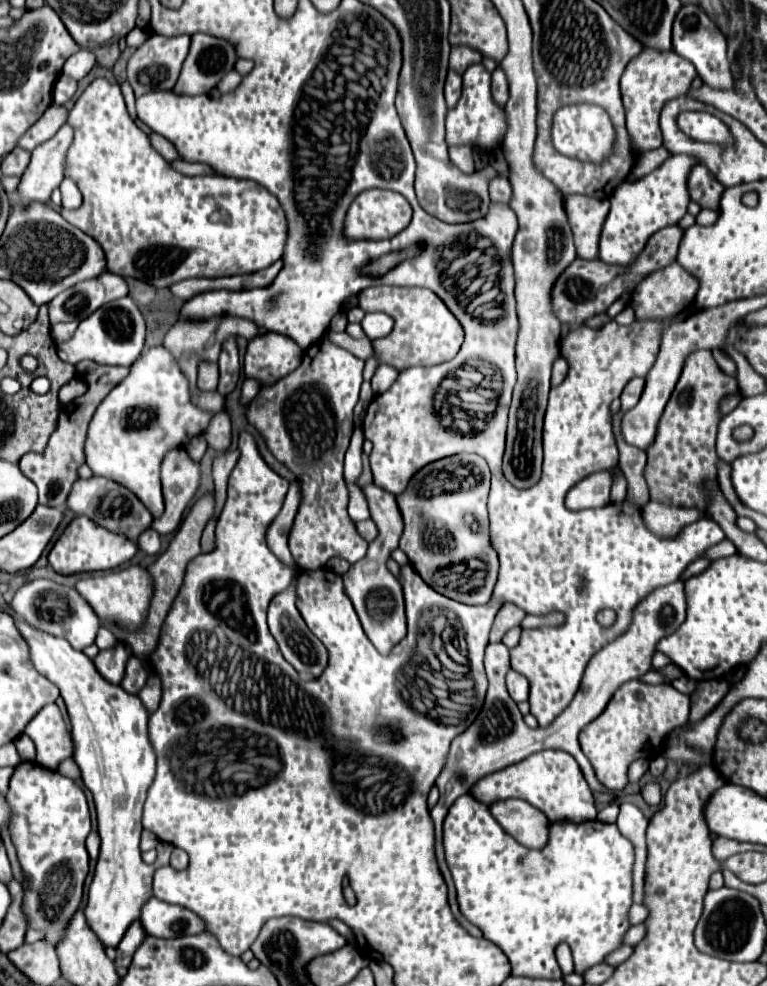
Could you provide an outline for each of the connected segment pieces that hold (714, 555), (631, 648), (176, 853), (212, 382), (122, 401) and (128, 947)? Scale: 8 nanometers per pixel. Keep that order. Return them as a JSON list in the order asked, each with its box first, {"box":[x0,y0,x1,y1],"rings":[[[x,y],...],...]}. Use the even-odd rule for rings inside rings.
[{"box":[701,539,737,561],"rings":[[[723,539],[721,543],[709,547],[701,557],[709,559],[709,561],[715,561],[715,559],[721,559],[721,557],[731,557],[731,555],[735,555],[735,553],[737,553],[737,551],[735,551],[735,545],[733,545],[731,541],[727,541],[727,539]]]},{"box":[431,581,685,937],"rings":[[[675,581],[671,585],[659,587],[655,589],[651,595],[647,595],[647,599],[641,601],[641,605],[635,607],[633,611],[633,621],[631,627],[625,635],[617,637],[613,643],[605,645],[599,653],[595,653],[585,669],[581,687],[577,691],[577,695],[573,697],[573,701],[565,707],[565,711],[547,727],[537,727],[531,729],[525,725],[523,715],[519,713],[515,701],[507,695],[505,689],[505,675],[511,669],[510,650],[502,643],[490,643],[485,650],[484,667],[489,679],[489,689],[487,689],[487,699],[485,705],[481,709],[481,713],[477,715],[477,719],[469,725],[469,729],[465,729],[461,735],[457,735],[453,739],[453,745],[447,753],[447,761],[435,781],[437,789],[439,789],[439,801],[437,805],[431,809],[431,817],[433,817],[435,829],[435,855],[447,881],[448,903],[455,919],[473,935],[473,937],[481,937],[479,927],[475,927],[473,923],[469,923],[461,911],[457,902],[456,889],[450,870],[447,869],[445,860],[445,852],[443,847],[443,822],[449,807],[453,805],[453,801],[461,795],[465,795],[473,783],[477,783],[481,777],[501,771],[503,767],[509,767],[513,763],[519,763],[521,759],[543,751],[543,749],[561,749],[567,751],[575,757],[575,761],[579,763],[581,771],[594,792],[610,793],[611,791],[603,787],[595,775],[593,769],[589,765],[589,761],[583,757],[583,751],[577,743],[577,735],[579,731],[591,723],[595,717],[599,717],[599,713],[603,713],[603,709],[607,707],[609,699],[613,697],[613,693],[619,689],[619,685],[631,681],[631,679],[639,679],[641,675],[645,675],[651,669],[651,659],[653,653],[657,651],[657,643],[659,639],[675,633],[679,629],[679,625],[685,621],[685,591],[683,591],[683,583]]]},{"box":[171,849,189,869],"rings":[[[173,849],[171,853],[171,867],[173,869],[185,869],[189,865],[189,857],[183,849]]]},{"box":[197,361,217,391],"rings":[[[201,361],[199,363],[199,375],[197,375],[197,385],[201,391],[215,391],[217,389],[217,363],[213,361]]]},{"box":[85,347,211,519],"rings":[[[151,347],[145,355],[141,355],[131,365],[131,373],[97,407],[85,439],[87,465],[91,467],[93,475],[107,477],[127,487],[129,491],[133,491],[139,497],[139,501],[149,509],[149,513],[157,519],[163,513],[161,479],[159,479],[159,467],[161,467],[163,455],[173,447],[185,447],[193,437],[201,435],[209,419],[211,419],[211,413],[199,411],[199,407],[191,403],[189,383],[185,375],[179,371],[177,361],[171,357],[171,353],[163,347]]]},{"box":[115,919,147,965],"rings":[[[139,919],[133,921],[131,925],[133,925],[133,927],[127,929],[127,933],[123,935],[123,941],[117,945],[117,959],[115,959],[117,965],[121,965],[121,963],[129,965],[131,955],[137,951],[137,947],[139,947],[139,945],[143,943],[143,939],[147,937],[147,933],[145,933],[145,929],[143,929],[143,925],[141,925]]]}]

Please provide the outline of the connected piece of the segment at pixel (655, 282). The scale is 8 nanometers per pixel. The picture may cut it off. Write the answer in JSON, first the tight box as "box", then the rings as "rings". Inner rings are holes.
{"box":[631,263,697,319],"rings":[[[677,263],[651,273],[631,293],[631,307],[639,319],[673,317],[695,299],[697,279]]]}

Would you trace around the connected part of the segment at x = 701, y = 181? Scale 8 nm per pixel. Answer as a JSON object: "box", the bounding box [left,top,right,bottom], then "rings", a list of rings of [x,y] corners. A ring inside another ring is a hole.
{"box":[689,165,723,211],"rings":[[[705,165],[693,167],[689,175],[689,193],[695,203],[699,203],[703,209],[719,211],[719,199],[723,193],[723,185],[713,177],[713,173]]]}

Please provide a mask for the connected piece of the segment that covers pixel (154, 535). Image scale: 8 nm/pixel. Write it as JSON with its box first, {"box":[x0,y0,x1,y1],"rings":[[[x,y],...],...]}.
{"box":[137,529,161,555],"rings":[[[153,529],[143,531],[143,533],[139,535],[139,539],[137,539],[137,547],[139,547],[139,551],[143,551],[143,553],[147,553],[147,555],[159,553],[159,547],[161,547],[159,533],[153,531]]]}

